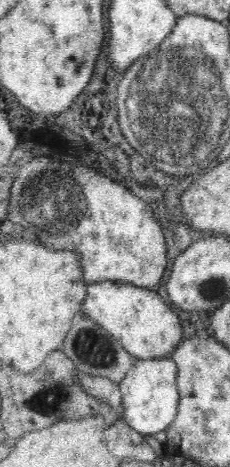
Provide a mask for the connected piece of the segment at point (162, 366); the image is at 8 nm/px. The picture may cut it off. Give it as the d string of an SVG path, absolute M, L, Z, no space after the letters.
M171 356L148 360L135 359L135 363L119 382L119 389L122 391L124 422L142 436L167 430L175 420L179 400L176 372L178 372L178 367Z

